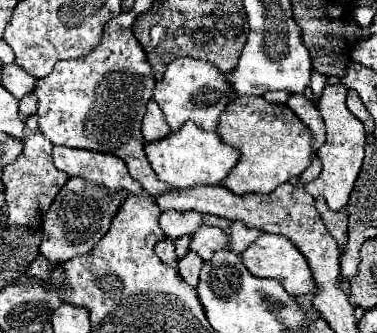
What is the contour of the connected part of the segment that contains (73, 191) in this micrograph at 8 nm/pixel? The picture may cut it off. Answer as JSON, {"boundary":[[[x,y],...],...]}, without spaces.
{"boundary":[[[69,178],[67,184],[55,196],[49,212],[43,218],[43,226],[41,226],[43,234],[41,234],[39,252],[45,258],[51,258],[51,262],[55,264],[65,262],[79,254],[87,254],[107,234],[111,220],[115,218],[125,198],[127,198],[125,190],[109,194],[109,190],[101,184],[89,182],[85,178]]]}

